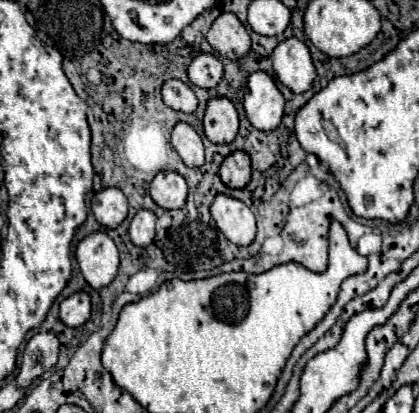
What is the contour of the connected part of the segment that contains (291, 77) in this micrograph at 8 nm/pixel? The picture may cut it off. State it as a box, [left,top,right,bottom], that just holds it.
[272,37,316,93]

